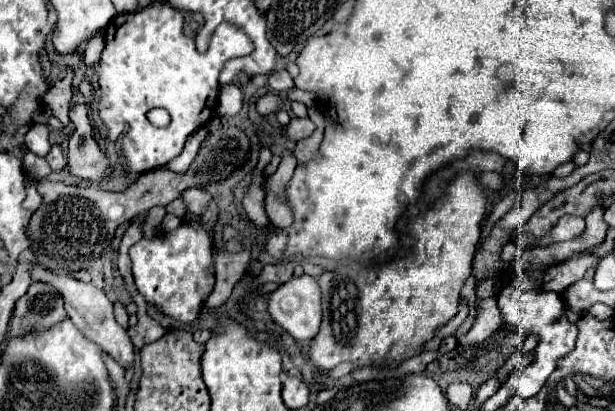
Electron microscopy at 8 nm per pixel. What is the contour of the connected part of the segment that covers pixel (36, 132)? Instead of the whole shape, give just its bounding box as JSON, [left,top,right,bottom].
[26,124,50,157]

